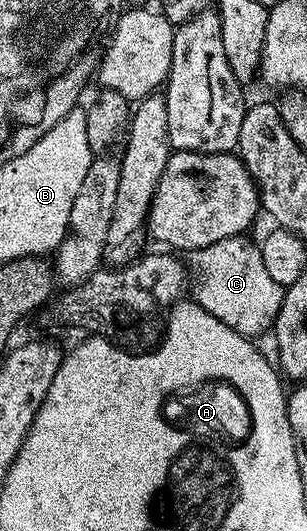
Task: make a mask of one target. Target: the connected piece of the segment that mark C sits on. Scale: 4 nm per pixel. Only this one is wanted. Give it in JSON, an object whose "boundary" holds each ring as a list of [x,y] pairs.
{"boundary":[[[246,236],[230,237],[210,244],[209,247],[194,250],[192,268],[197,271],[197,294],[195,300],[203,310],[209,311],[214,318],[225,323],[226,326],[233,327],[235,331],[244,337],[252,339],[257,335],[267,332],[274,326],[276,315],[278,315],[283,302],[285,292],[284,286],[277,284],[269,276],[269,271],[265,268],[264,259],[261,257],[259,245],[256,242],[247,240]]]}

